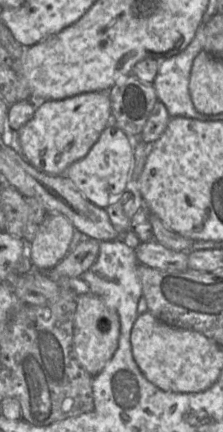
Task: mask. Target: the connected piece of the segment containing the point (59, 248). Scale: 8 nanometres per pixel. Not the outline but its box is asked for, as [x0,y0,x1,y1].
[29,213,75,271]

